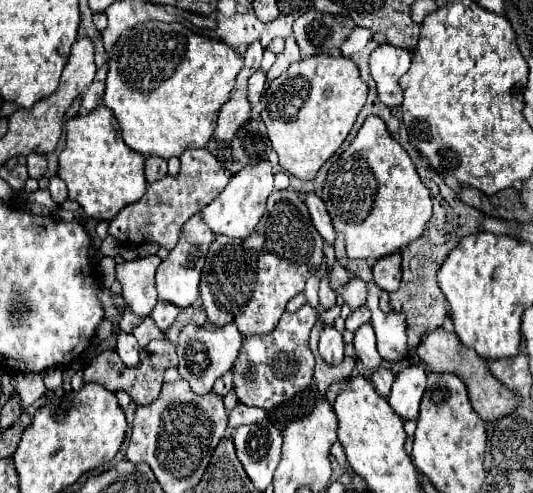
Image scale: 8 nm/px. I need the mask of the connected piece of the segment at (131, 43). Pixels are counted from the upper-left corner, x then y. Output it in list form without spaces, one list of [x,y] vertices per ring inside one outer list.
[[[147,20],[127,30],[113,46],[109,58],[107,86],[103,102],[113,110],[121,136],[127,146],[143,156],[155,154],[161,158],[181,156],[187,148],[203,148],[215,132],[217,116],[221,106],[229,100],[235,84],[235,76],[243,68],[243,58],[227,44],[199,36],[181,22],[159,22]]]

